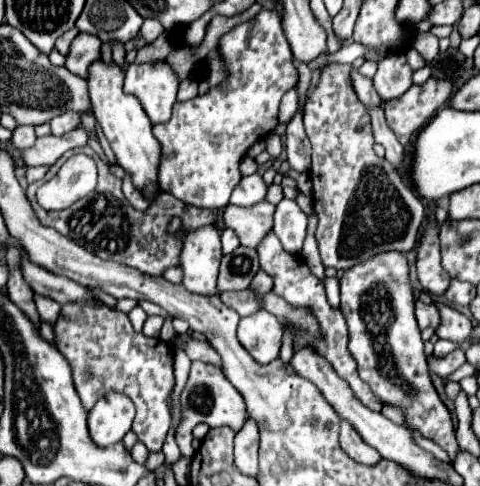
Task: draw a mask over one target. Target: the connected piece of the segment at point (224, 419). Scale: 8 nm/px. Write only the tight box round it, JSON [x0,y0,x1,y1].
[175,361,249,459]

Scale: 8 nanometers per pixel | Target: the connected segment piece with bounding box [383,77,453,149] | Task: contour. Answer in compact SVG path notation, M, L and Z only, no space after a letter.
M431 77L427 83L422 85L413 84L413 87L403 93L403 97L385 101L385 117L387 117L387 125L391 127L391 131L397 135L399 143L409 149L413 139L419 135L419 131L425 127L425 123L429 123L435 113L451 99L451 91L453 91L453 81L451 79L435 79Z

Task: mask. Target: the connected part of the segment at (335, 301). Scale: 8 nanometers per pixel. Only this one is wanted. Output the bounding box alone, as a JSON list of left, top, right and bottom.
[323,277,339,307]

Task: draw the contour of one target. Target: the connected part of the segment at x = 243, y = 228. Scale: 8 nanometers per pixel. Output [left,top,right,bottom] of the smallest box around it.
[221,201,275,247]

